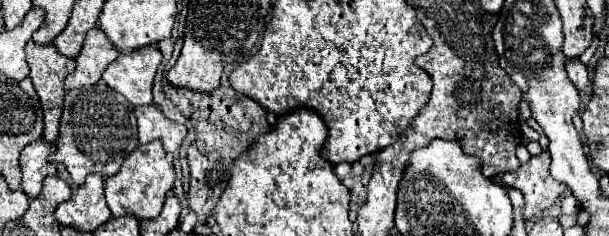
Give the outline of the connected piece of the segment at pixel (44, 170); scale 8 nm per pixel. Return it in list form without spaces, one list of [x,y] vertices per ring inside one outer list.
[[[44,140],[30,142],[22,154],[20,154],[20,168],[22,168],[22,190],[28,198],[36,198],[40,194],[42,182],[50,174],[64,174],[64,166],[50,160],[50,154],[54,152],[54,144],[48,144]]]

